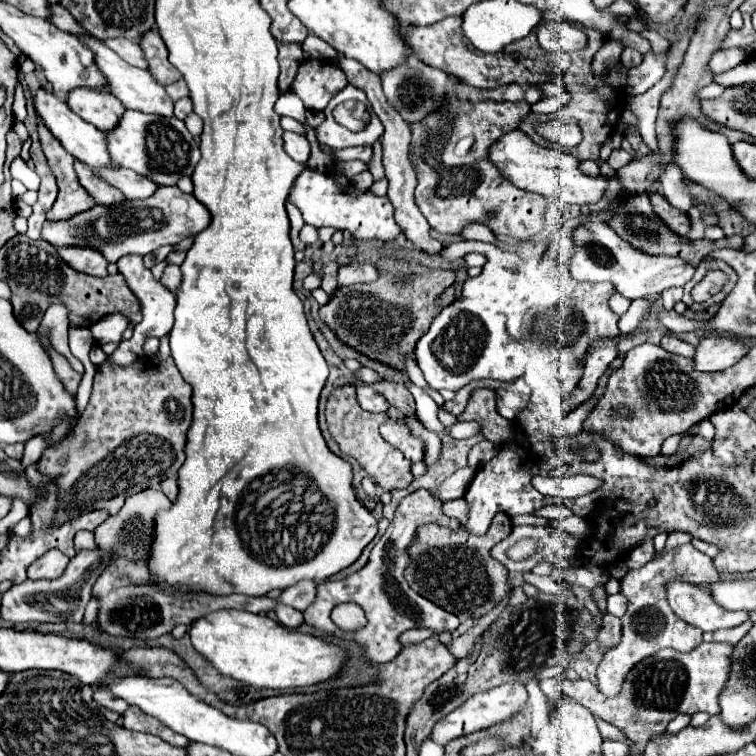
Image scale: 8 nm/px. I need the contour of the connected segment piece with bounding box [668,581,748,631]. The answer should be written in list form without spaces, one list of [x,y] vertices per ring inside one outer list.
[[[670,583],[668,603],[680,619],[694,627],[700,627],[702,631],[736,627],[748,621],[748,611],[726,611],[712,599],[706,587],[698,587],[692,583]]]

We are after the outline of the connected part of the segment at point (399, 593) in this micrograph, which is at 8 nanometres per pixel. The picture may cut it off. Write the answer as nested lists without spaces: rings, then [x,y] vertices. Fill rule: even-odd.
[[[420,489],[412,495],[408,495],[398,505],[394,521],[390,523],[390,527],[386,529],[386,533],[382,535],[378,545],[372,549],[370,561],[360,571],[356,571],[354,575],[350,575],[342,581],[320,583],[318,585],[318,599],[304,611],[304,621],[312,627],[318,627],[318,629],[330,633],[330,635],[358,641],[360,645],[366,647],[366,655],[374,663],[392,661],[400,653],[400,641],[398,639],[408,629],[430,627],[430,629],[436,629],[438,633],[442,633],[446,629],[454,631],[460,625],[458,617],[448,613],[446,609],[438,609],[438,605],[434,605],[432,601],[414,593],[402,577],[402,571],[406,569],[406,563],[408,563],[406,549],[414,539],[416,527],[420,527],[422,523],[442,523],[442,525],[450,525],[452,529],[460,527],[460,523],[456,519],[448,519],[448,517],[442,515],[442,503],[430,491]],[[340,603],[360,605],[364,609],[366,617],[368,617],[368,625],[358,629],[356,633],[344,633],[342,629],[332,625],[330,613]]]

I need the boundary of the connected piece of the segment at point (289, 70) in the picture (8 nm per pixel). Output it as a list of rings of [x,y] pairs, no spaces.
[[[292,43],[292,45],[278,45],[280,47],[280,53],[278,53],[278,61],[280,61],[280,81],[278,81],[278,87],[280,91],[288,91],[294,77],[296,77],[296,71],[302,63],[302,47],[298,43]]]

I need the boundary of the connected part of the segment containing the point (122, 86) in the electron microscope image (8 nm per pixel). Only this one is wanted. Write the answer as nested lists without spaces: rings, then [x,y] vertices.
[[[82,35],[80,39],[82,39],[82,43],[90,45],[90,49],[94,51],[96,63],[98,63],[100,71],[106,75],[106,79],[110,83],[112,95],[118,97],[126,109],[134,109],[134,111],[142,111],[142,113],[154,113],[154,115],[162,115],[162,117],[174,117],[172,99],[164,91],[164,87],[158,81],[154,81],[154,77],[150,75],[150,71],[138,69],[134,65],[128,65],[124,59],[120,59],[118,55],[114,55],[114,51],[110,51],[102,41],[98,41],[94,37]]]

